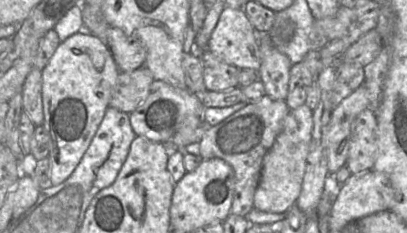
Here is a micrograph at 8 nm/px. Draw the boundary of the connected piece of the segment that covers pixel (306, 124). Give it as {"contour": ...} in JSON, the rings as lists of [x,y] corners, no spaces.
{"contour":[[[305,104],[290,110],[284,126],[263,159],[261,177],[254,195],[254,208],[267,212],[286,214],[296,206],[301,193],[306,169],[306,159],[313,128],[313,110]]]}

